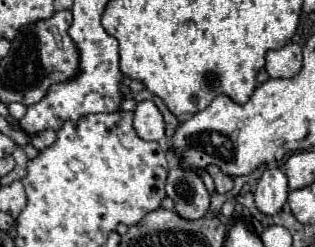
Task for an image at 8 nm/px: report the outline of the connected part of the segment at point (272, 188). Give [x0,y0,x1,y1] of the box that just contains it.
[255,167,289,215]

